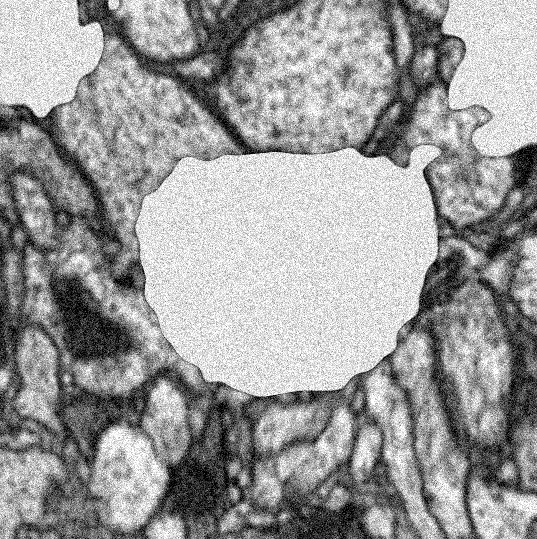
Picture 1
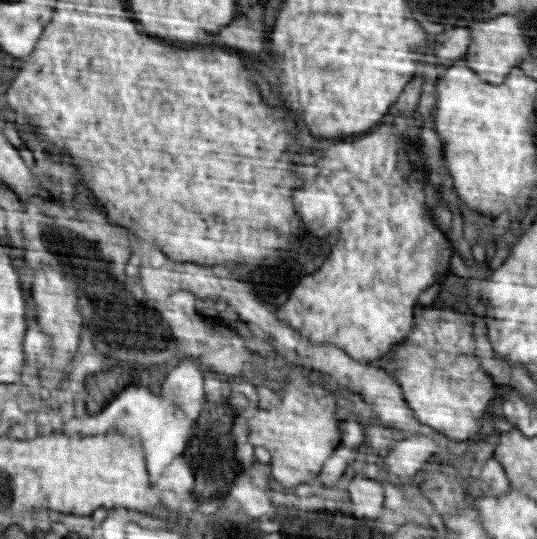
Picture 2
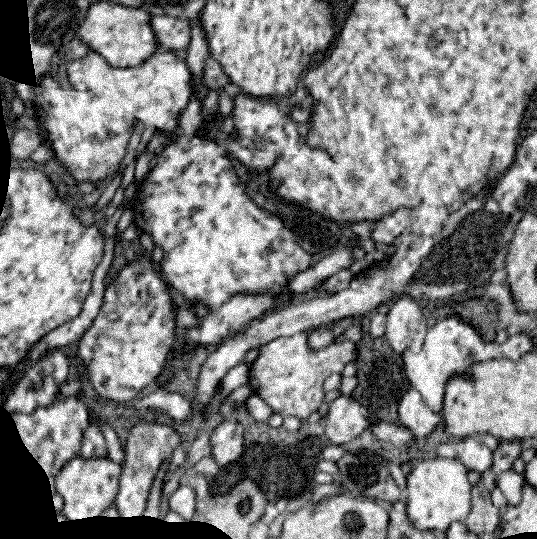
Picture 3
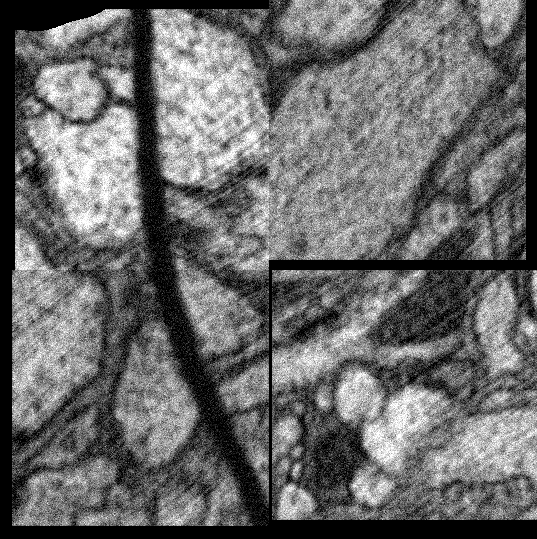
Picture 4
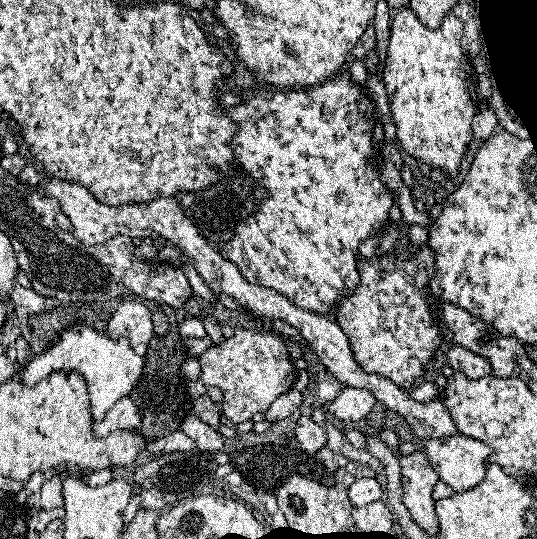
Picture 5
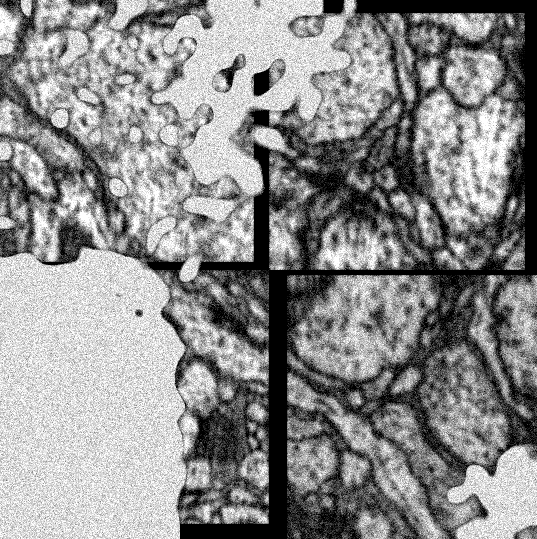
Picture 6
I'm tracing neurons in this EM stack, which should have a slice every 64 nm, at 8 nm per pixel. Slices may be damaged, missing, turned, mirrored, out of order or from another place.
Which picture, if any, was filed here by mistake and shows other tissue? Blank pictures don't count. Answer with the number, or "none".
none

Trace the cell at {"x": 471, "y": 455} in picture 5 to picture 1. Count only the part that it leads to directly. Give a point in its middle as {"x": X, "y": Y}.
{"x": 499, "y": 516}

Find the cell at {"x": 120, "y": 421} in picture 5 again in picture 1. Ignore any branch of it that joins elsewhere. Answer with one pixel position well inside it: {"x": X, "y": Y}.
{"x": 168, "y": 531}

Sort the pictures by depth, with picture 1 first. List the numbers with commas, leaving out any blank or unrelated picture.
1, 6, 4, 3, 2, 5

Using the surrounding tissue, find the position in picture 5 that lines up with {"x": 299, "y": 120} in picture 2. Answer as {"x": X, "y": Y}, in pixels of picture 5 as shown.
{"x": 239, "y": 67}

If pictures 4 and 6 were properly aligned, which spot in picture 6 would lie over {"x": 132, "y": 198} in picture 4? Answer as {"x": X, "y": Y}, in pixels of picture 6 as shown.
{"x": 446, "y": 174}

